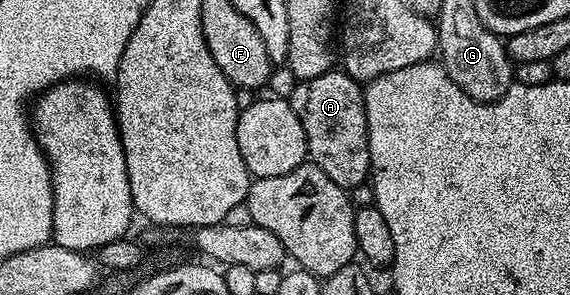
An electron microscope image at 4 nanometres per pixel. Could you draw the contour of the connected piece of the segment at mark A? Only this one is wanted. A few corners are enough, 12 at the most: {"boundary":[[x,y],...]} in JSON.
{"boundary":[[342,69],[289,98],[310,162],[350,189],[371,173],[363,87]]}

